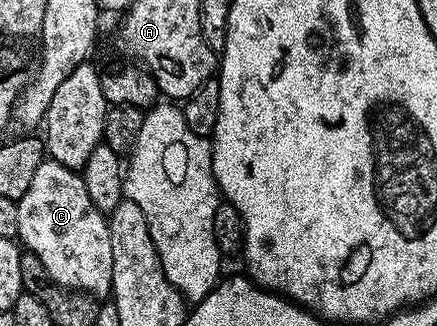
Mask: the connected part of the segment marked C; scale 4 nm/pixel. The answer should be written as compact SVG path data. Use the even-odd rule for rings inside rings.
M45 160L30 188L17 201L18 238L23 249L38 256L42 268L60 286L82 290L97 300L111 295L114 276L114 248L110 244L108 219L90 200L83 177L62 164Z

